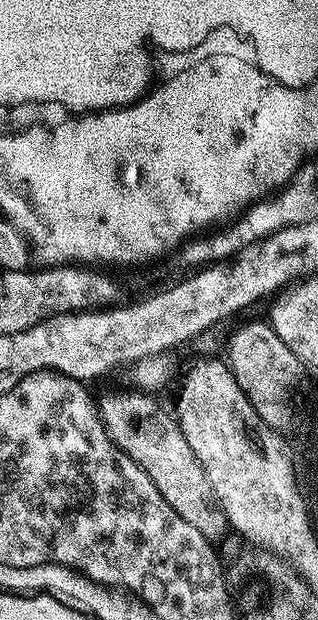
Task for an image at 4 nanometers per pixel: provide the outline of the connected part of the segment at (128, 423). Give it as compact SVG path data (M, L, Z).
M119 389L105 392L100 399L97 399L98 413L104 429L112 442L119 446L137 466L146 471L147 477L157 487L163 499L166 499L167 503L174 508L175 513L191 524L191 527L195 527L209 542L215 543L225 533L228 534L229 517L218 505L202 465L195 458L195 453L183 436L181 425L170 412L168 414L152 397L154 397L152 394L135 389L131 393Z

